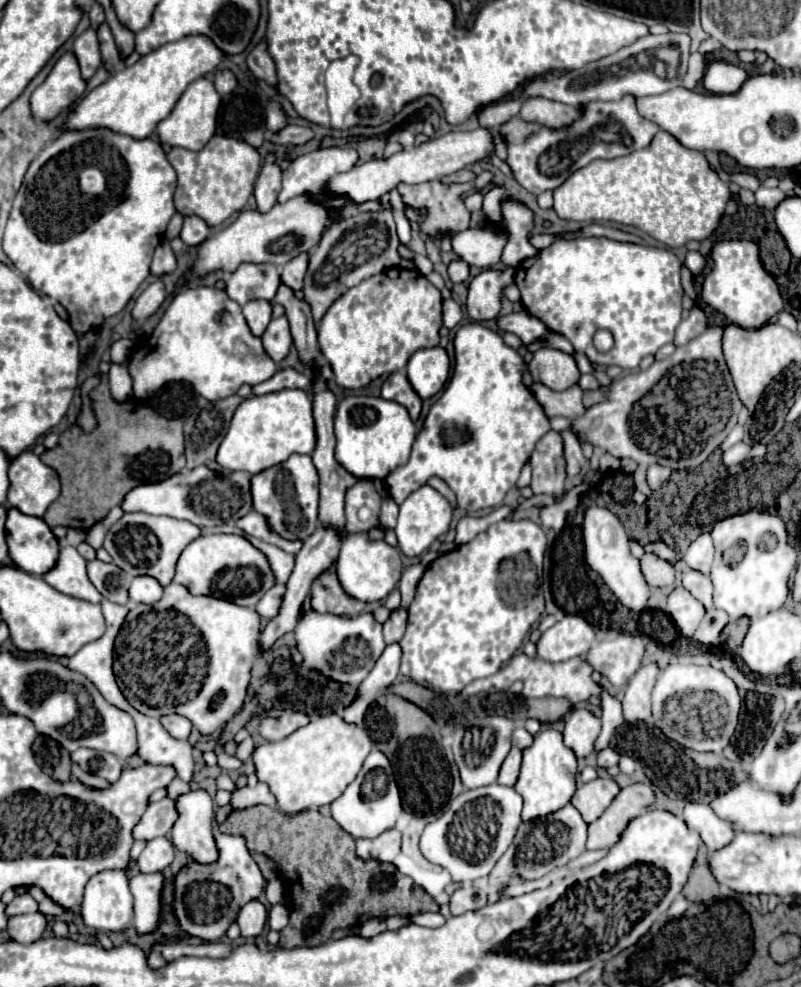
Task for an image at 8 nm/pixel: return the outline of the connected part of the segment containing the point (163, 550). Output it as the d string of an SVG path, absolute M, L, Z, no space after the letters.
M124 514L106 534L104 550L112 556L112 562L130 576L152 576L162 586L168 586L174 578L174 566L180 552L200 536L200 528L192 522L176 520L170 516L150 514Z

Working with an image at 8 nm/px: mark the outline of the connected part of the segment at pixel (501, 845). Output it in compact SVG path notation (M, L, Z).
M490 784L458 794L448 810L426 826L420 838L420 852L432 864L446 868L454 882L468 882L490 874L498 858L510 846L522 818L522 798L514 788Z

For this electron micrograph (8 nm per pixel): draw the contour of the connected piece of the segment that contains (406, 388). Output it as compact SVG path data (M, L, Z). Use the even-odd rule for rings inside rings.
M392 372L388 376L388 380L382 384L380 396L386 398L386 400L394 400L394 402L402 404L410 412L410 418L418 420L420 408L422 408L422 400L412 390L412 386L410 386L410 382L408 382L404 372Z

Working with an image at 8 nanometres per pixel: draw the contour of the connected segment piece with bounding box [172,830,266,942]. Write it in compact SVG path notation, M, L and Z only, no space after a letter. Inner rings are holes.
M214 830L214 842L218 848L218 860L210 864L190 860L186 866L182 866L174 878L172 900L172 914L176 916L182 932L210 942L218 942L222 936L226 936L228 926L236 922L240 908L246 902L256 900L266 884L260 868L246 848L244 838Z

